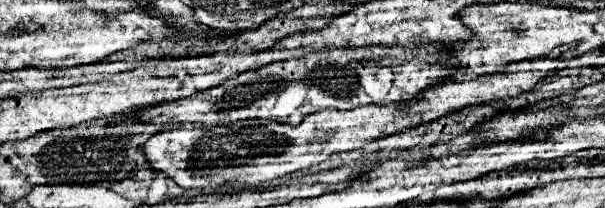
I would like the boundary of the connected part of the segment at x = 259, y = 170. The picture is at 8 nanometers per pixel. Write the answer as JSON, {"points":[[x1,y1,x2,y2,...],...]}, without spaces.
{"points":[[538,58,534,62,520,62,510,66,506,72,502,74,490,74,490,76,478,76,476,80,470,82,446,82,442,86,434,86,434,88,426,88,422,92,422,96,418,96,414,102,404,102,402,106,396,104,388,104,388,106,362,106,362,108,354,108,348,112,340,112,340,110,320,110,314,112,310,116,306,116,298,126,292,124,276,124,276,132,268,130,266,126,248,126,242,132,234,132,232,126,200,126,200,128,176,128,176,130,164,130,154,134,146,144,144,144,144,152,146,158,150,158,150,168,154,170,162,170,166,172,172,180,176,180,178,186,182,188,216,188,216,186,234,186,234,188,244,188,244,186,262,186,264,182,270,182,274,178,282,178,286,174,316,166,320,162,324,162,330,154,334,152,344,152,344,150,354,150,354,148,362,148,364,142,372,142,380,136,388,136,388,134,396,134,402,132,406,128,424,124,424,122,432,122,440,116,452,114,464,106,474,106,474,104,482,104,486,100,504,100,510,96,516,96,520,92,528,92,532,90,544,76,548,76,552,72,550,60,554,58]]}

